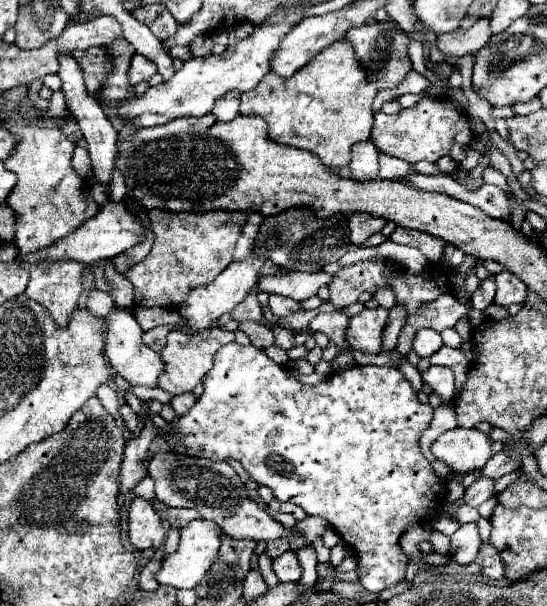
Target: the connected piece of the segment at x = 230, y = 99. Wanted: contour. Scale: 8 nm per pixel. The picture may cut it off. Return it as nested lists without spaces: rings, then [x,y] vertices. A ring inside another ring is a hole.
[[[232,90],[224,96],[220,96],[216,102],[214,102],[214,108],[212,108],[212,114],[218,118],[218,120],[234,120],[240,112],[238,112],[238,106],[240,106],[240,92]]]

